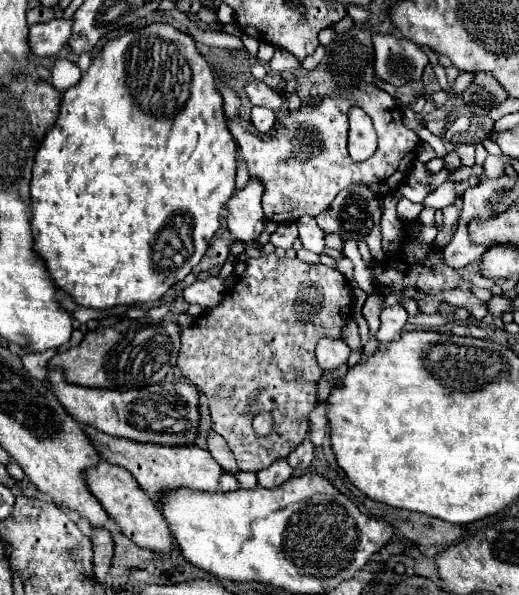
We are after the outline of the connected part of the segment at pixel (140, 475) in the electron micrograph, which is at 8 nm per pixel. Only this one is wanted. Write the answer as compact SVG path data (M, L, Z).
M84 427L84 431L96 445L102 459L106 459L112 465L122 465L126 471L130 471L154 503L158 503L160 497L164 497L164 493L170 493L172 489L182 489L182 487L194 489L194 491L206 491L206 493L220 491L220 475L224 473L224 469L214 461L210 451L200 449L198 445L190 445L190 447L136 445L136 441L124 441L90 427Z

